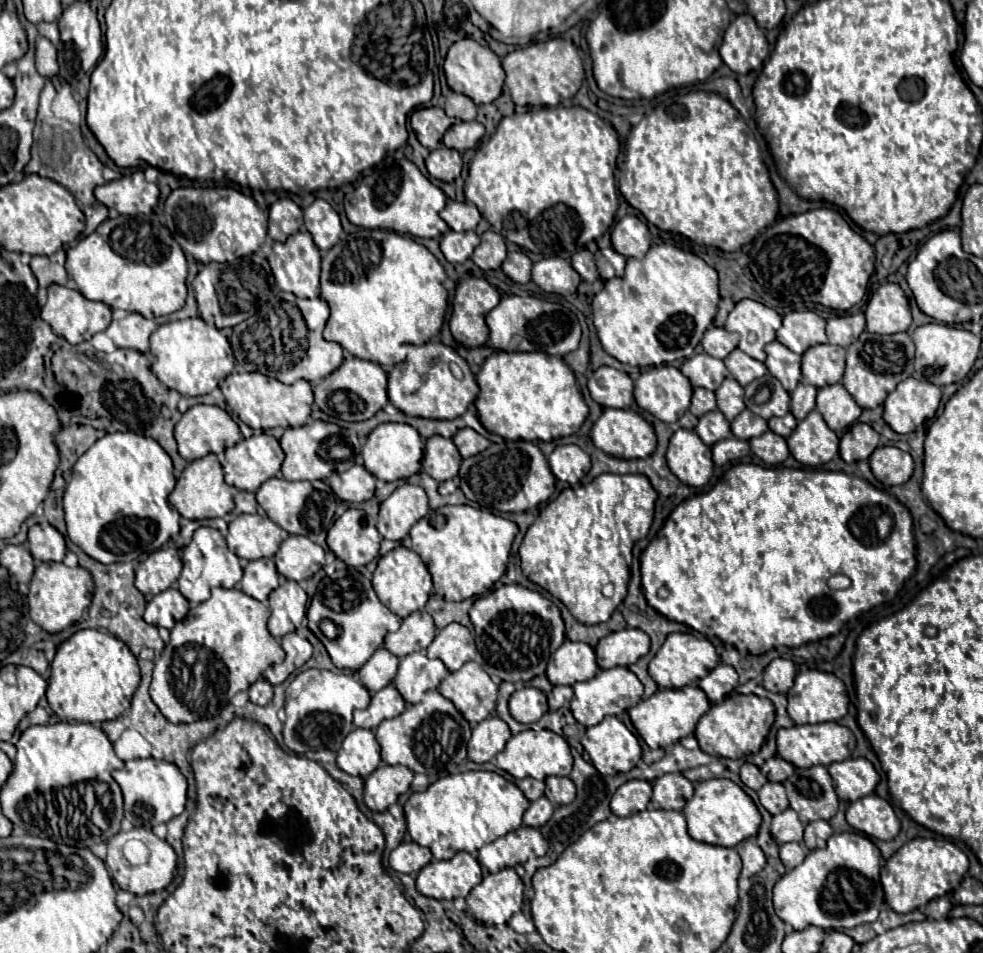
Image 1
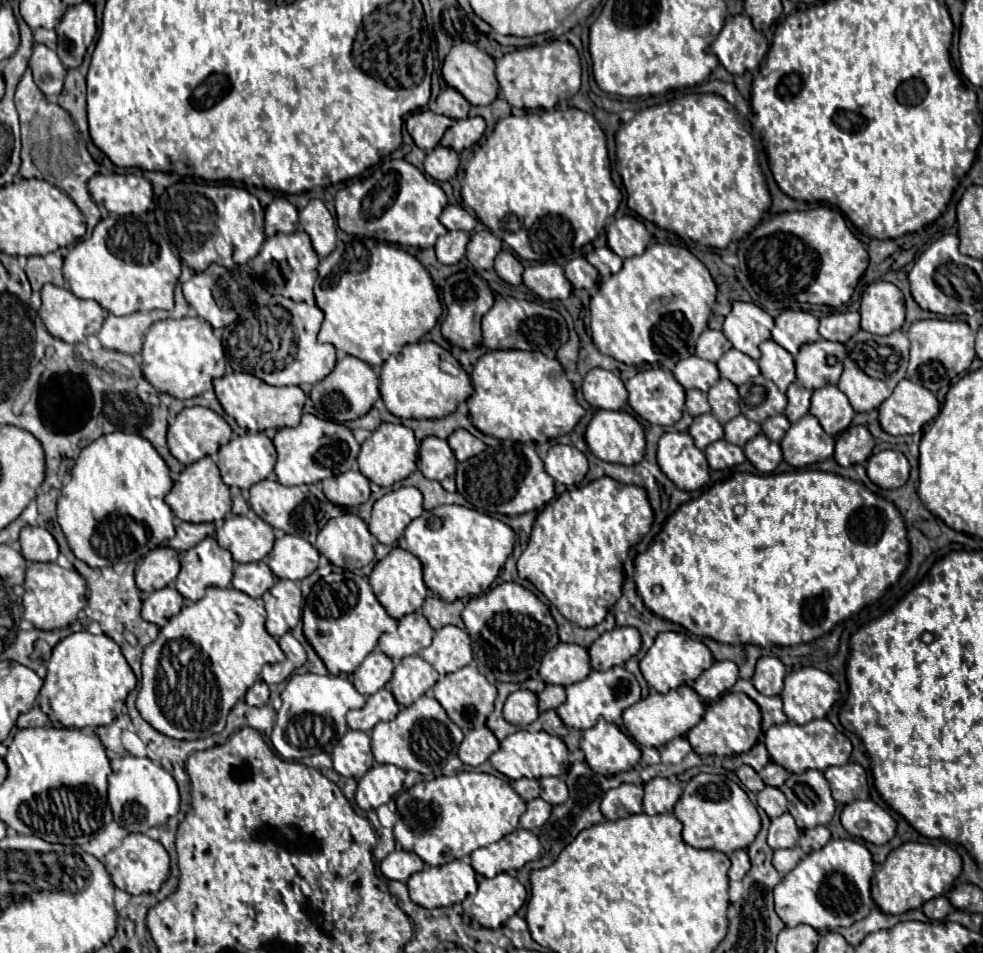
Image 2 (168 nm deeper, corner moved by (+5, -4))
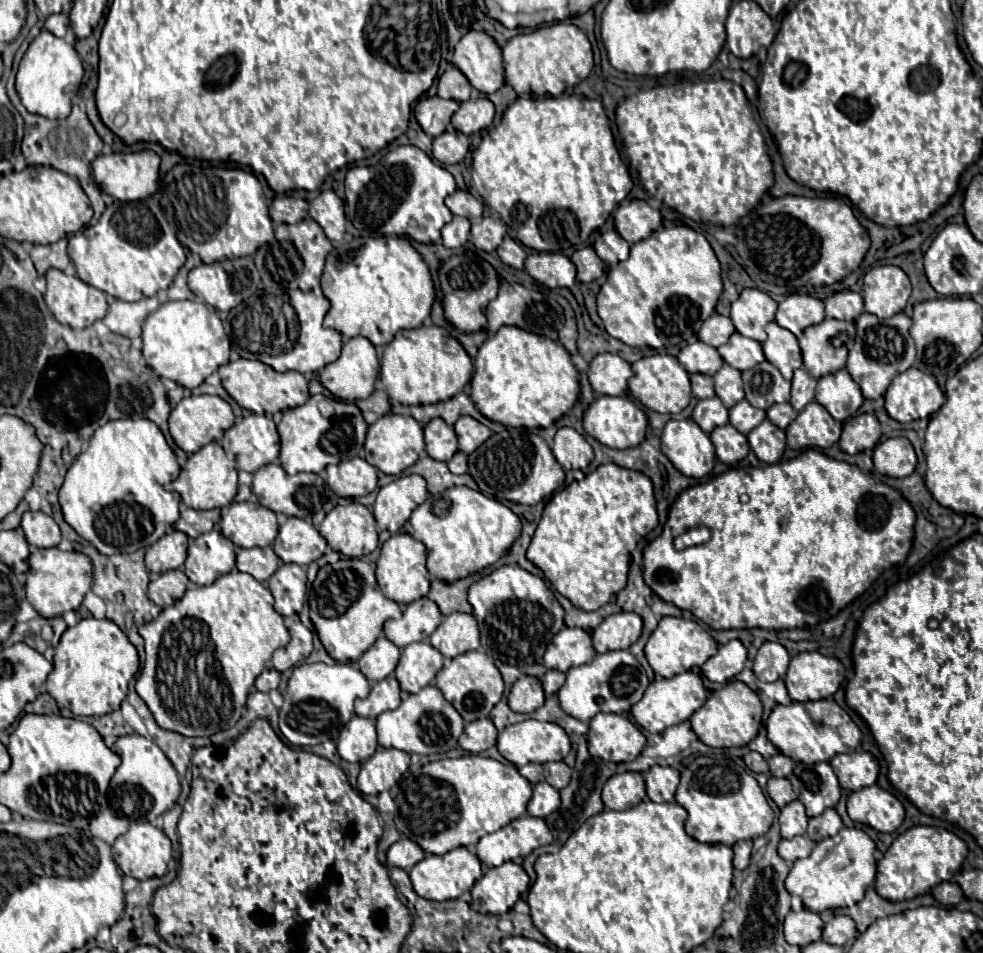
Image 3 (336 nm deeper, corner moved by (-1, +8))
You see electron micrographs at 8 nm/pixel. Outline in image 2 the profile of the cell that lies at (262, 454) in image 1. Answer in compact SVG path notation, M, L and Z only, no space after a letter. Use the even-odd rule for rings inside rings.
M263 432L237 436L219 448L217 465L227 486L249 490L273 472L273 442Z

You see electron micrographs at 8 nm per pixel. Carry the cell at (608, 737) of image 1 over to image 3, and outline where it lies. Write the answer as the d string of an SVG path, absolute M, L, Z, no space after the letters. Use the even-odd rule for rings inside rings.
M599 712L589 722L589 754L607 762L633 762L645 748L643 732L621 714Z

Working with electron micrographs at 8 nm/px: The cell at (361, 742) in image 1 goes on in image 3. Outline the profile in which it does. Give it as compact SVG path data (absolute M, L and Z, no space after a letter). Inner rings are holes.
M353 716L341 730L337 740L337 752L347 762L365 762L377 748L375 720Z

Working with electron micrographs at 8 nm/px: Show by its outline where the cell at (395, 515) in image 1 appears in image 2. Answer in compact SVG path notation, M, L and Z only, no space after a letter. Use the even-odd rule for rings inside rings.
M397 488L373 504L369 532L381 544L395 544L407 524L423 514L423 496L417 488Z

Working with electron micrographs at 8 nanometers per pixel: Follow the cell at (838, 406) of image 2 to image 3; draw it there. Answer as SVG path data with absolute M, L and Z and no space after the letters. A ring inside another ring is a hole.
M845 370L823 376L817 384L815 400L825 406L827 412L839 422L851 418L863 404L859 384L855 384L855 380Z

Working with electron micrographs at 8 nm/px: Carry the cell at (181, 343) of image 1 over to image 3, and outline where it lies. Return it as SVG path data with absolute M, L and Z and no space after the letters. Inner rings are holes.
M169 300L165 304L161 304L153 314L147 316L145 324L143 324L143 358L145 362L153 368L153 372L161 378L169 378L185 388L197 388L211 372L215 372L219 366L227 364L230 359L231 338L223 330L223 324L217 316L217 312L197 300Z

